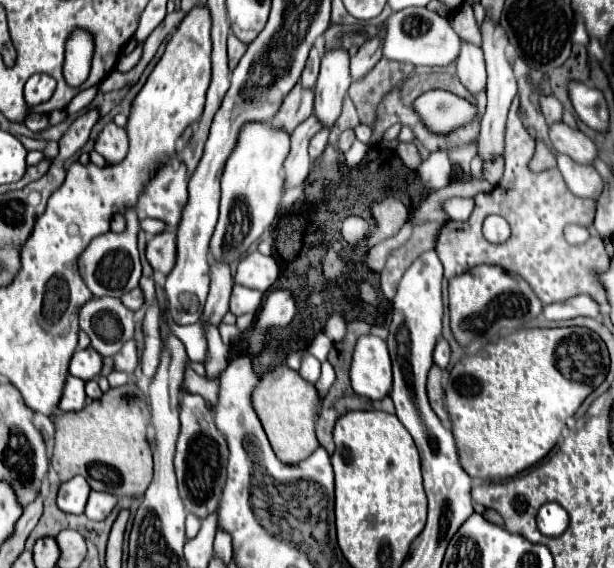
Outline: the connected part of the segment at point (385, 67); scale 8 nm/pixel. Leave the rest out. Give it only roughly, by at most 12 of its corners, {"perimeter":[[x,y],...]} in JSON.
{"perimeter":[[381,59],[351,83],[361,123],[371,125],[383,95],[413,71],[411,63]]}

